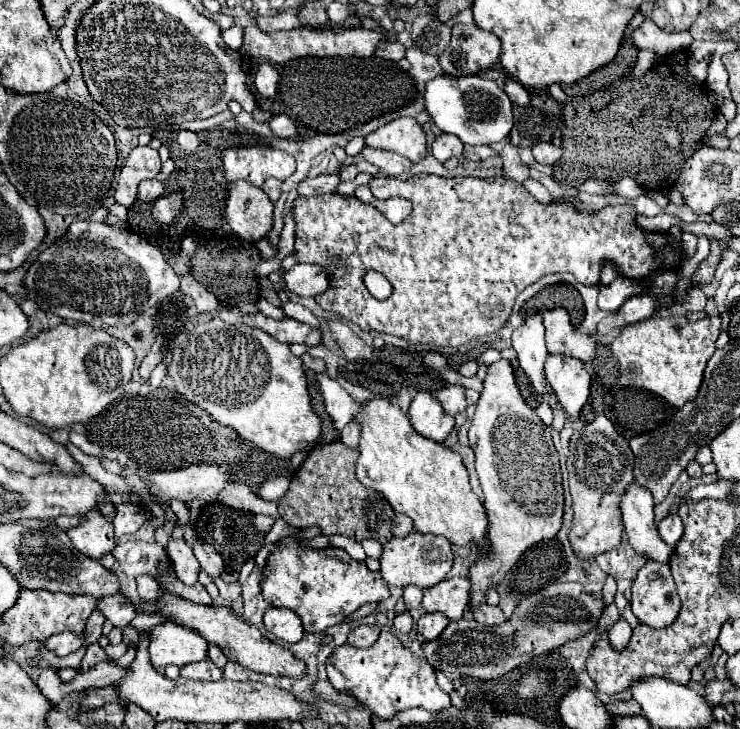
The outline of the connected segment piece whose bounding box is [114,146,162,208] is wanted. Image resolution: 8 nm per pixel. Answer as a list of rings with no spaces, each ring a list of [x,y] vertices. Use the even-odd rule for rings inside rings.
[[[136,146],[128,160],[122,166],[120,172],[120,180],[116,186],[116,202],[130,208],[132,202],[136,200],[136,188],[142,180],[154,178],[160,172],[160,156],[154,148],[150,146]]]

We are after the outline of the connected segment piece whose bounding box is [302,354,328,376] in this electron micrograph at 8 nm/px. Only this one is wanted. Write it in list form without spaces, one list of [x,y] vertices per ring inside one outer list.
[[[304,354],[304,356],[302,356],[302,360],[304,360],[304,366],[306,366],[306,368],[314,370],[316,374],[328,376],[328,370],[326,370],[326,366],[324,366],[324,362],[322,362],[322,360],[318,360],[318,358],[310,356],[310,354]]]

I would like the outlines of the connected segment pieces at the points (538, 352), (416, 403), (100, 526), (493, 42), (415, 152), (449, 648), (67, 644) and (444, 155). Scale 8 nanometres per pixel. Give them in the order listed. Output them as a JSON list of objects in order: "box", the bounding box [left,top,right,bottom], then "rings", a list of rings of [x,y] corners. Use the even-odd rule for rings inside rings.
[{"box":[512,316,548,394],"rings":[[[532,316],[520,328],[516,328],[512,334],[512,346],[518,352],[518,362],[532,386],[536,392],[544,394],[548,390],[544,384],[544,362],[548,352],[544,344],[542,316]]]},{"box":[408,392,454,442],"rings":[[[418,392],[416,398],[410,404],[408,410],[412,428],[434,442],[444,442],[452,428],[454,428],[454,418],[444,412],[440,402],[430,394],[430,392]]]},{"box":[66,510,114,558],"rings":[[[90,510],[90,514],[80,516],[80,524],[70,528],[66,534],[74,542],[74,546],[90,556],[90,558],[100,558],[114,548],[114,526],[108,522],[98,510]]]},{"box":[440,24,500,76],"rings":[[[454,24],[452,42],[440,54],[440,66],[450,76],[468,76],[468,74],[484,72],[486,68],[496,64],[498,58],[500,58],[500,38],[496,38],[492,32],[480,30],[476,24]]]},{"box":[366,118,428,164],"rings":[[[398,118],[380,126],[380,130],[374,130],[366,136],[366,144],[402,154],[414,164],[424,160],[428,154],[426,132],[414,118]]]},{"box":[422,582,602,680],"rings":[[[580,582],[548,584],[516,606],[510,620],[500,626],[482,626],[476,620],[450,622],[450,626],[432,642],[422,642],[426,662],[450,676],[470,676],[478,680],[500,678],[506,672],[530,662],[548,650],[560,648],[564,642],[586,634],[602,616],[602,600],[590,596]]]},{"box":[44,632,84,658],"rings":[[[64,632],[64,634],[54,634],[52,638],[48,638],[48,640],[44,642],[44,648],[50,650],[54,656],[64,658],[64,656],[76,652],[82,644],[84,644],[84,636],[82,636],[82,634]]]},{"box":[432,134,464,162],"rings":[[[440,134],[432,144],[432,154],[440,162],[446,162],[452,156],[458,158],[462,152],[464,152],[464,144],[460,142],[460,138],[452,134]]]}]

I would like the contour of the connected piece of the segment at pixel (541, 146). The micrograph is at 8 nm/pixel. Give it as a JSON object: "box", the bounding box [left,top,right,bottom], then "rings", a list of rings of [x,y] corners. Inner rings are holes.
{"box":[532,142,562,164],"rings":[[[538,142],[536,146],[532,146],[532,156],[540,164],[556,164],[562,156],[562,150],[550,142]]]}

